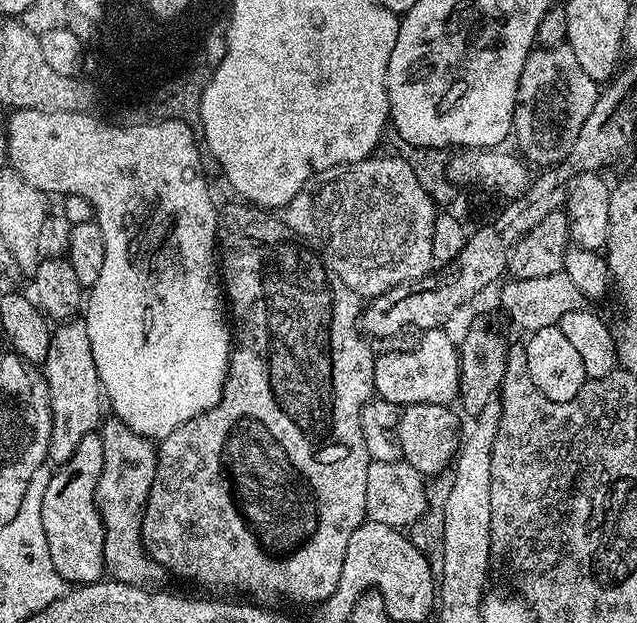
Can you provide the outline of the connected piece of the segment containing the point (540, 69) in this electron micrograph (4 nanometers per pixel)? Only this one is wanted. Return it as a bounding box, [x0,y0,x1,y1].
[514,44,598,162]

